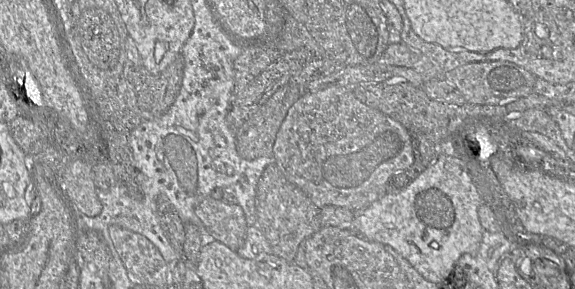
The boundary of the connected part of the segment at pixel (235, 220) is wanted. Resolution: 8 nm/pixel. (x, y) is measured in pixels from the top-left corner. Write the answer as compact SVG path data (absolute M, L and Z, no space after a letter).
M208 196L195 207L195 214L207 232L231 250L236 252L244 244L248 225L239 204Z

